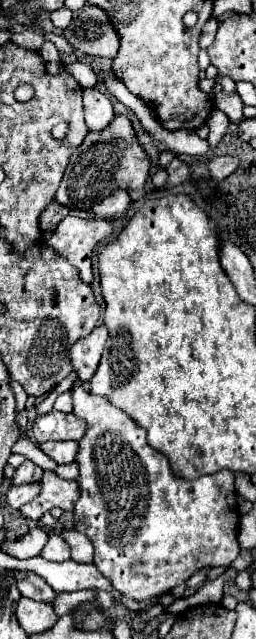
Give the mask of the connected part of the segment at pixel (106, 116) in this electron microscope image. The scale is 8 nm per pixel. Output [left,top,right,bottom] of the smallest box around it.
[83,88,115,132]

